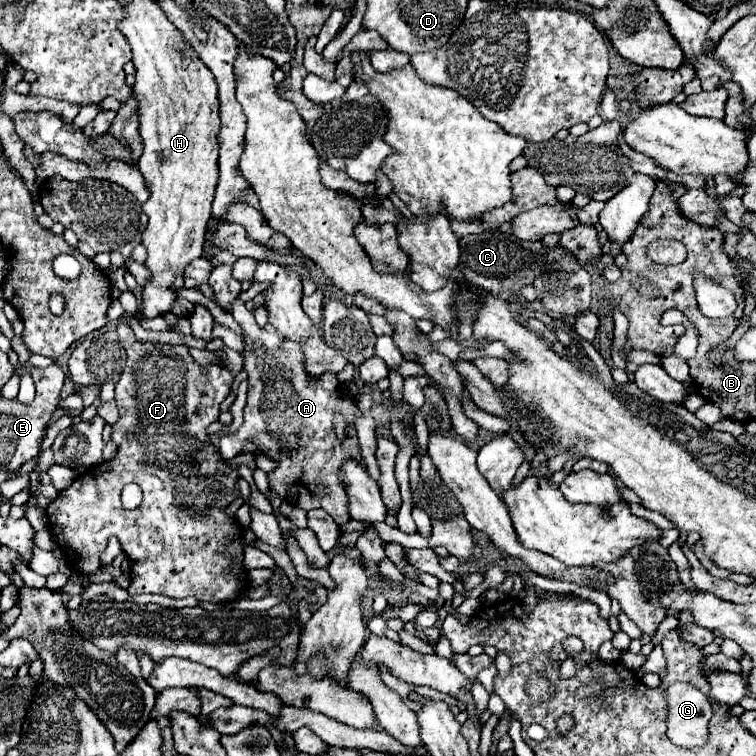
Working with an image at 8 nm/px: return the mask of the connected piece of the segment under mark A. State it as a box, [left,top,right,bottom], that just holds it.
[219,298,363,526]

